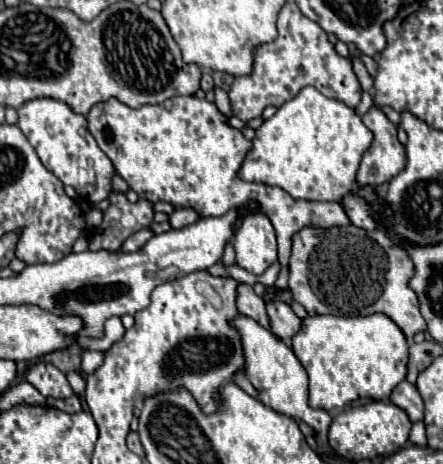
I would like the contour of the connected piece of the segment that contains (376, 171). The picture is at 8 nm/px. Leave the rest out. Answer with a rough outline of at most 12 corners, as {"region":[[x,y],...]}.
{"region":[[377,107],[363,115],[373,145],[357,171],[359,187],[389,183],[407,167],[397,125]]}

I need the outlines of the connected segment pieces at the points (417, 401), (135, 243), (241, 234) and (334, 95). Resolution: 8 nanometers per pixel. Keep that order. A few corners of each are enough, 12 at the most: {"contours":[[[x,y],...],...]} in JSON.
{"contours":[[[401,381],[391,403],[413,423],[423,419],[423,399],[415,385]],[[141,229],[121,245],[119,253],[139,251],[151,237],[149,229]],[[247,215],[233,237],[235,263],[263,275],[277,261],[271,221]],[[289,1],[277,39],[229,91],[251,121],[313,85],[355,107],[361,85],[327,33]]]}

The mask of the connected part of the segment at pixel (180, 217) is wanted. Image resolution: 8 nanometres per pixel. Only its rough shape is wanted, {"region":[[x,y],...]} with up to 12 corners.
{"region":[[193,209],[169,215],[171,229],[183,229],[199,217]]}

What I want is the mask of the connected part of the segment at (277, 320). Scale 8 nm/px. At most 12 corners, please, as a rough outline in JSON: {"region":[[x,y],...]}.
{"region":[[267,303],[273,333],[289,341],[301,319],[287,303]]}

